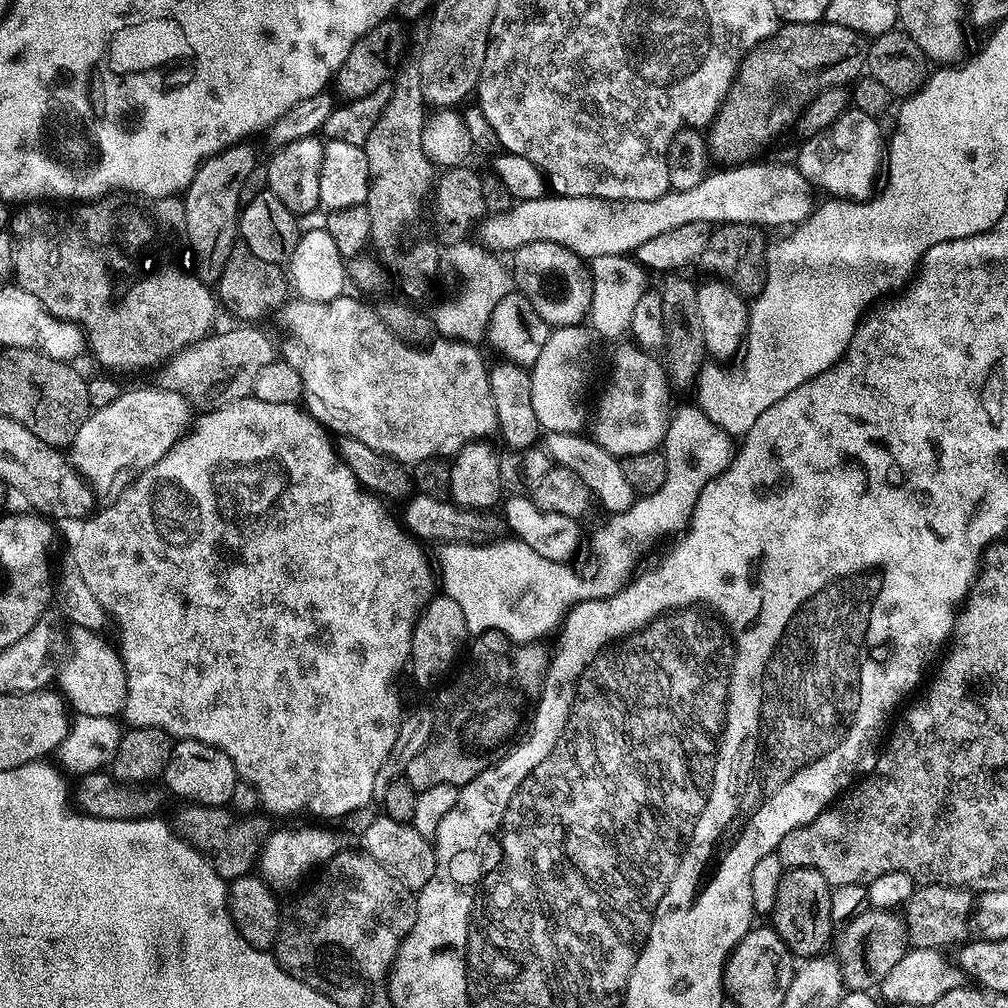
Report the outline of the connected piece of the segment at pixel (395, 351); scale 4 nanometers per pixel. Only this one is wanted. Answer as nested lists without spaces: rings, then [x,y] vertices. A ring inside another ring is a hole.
[[[351,294],[330,302],[292,298],[279,309],[279,316],[280,328],[284,331],[280,344],[278,340],[279,355],[294,366],[302,380],[303,407],[329,433],[366,442],[370,450],[393,456],[405,466],[415,466],[419,460],[455,457],[468,443],[483,441],[497,431],[494,398],[488,381],[490,368],[484,365],[477,345],[447,338],[423,350],[403,344],[380,320],[375,307],[355,300]]]

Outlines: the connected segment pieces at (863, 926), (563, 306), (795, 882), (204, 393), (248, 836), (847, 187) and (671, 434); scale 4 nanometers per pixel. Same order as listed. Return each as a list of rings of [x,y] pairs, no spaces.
[[[869,907],[868,911],[858,914],[858,918],[854,918],[854,922],[850,922],[850,926],[839,929],[834,940],[834,948],[835,944],[834,956],[840,965],[845,989],[849,992],[871,993],[873,990],[879,989],[886,974],[890,974],[890,970],[894,970],[894,966],[898,966],[898,962],[904,956],[909,947],[908,931],[904,926],[903,919],[895,911],[884,912],[881,908]]]
[[[530,242],[510,256],[510,271],[515,291],[526,297],[530,306],[553,329],[576,326],[591,310],[592,274],[589,265],[566,246],[554,242]]]
[[[790,868],[778,882],[777,901],[770,913],[771,927],[786,942],[793,957],[819,957],[824,947],[829,947],[834,936],[830,922],[830,894],[832,888],[828,880],[813,868]]]
[[[236,326],[229,332],[217,331],[176,353],[159,369],[159,387],[173,396],[187,400],[197,413],[213,412],[222,406],[244,400],[252,395],[254,378],[274,358],[274,344],[256,326]]]
[[[188,804],[180,806],[173,814],[170,827],[189,847],[201,852],[222,879],[231,882],[240,876],[249,875],[260,859],[262,835],[252,822],[251,819],[237,816],[227,807],[206,808],[201,804]]]
[[[849,110],[838,117],[826,130],[822,130],[817,136],[807,137],[800,148],[800,157],[794,160],[795,167],[799,168],[809,184],[820,188],[832,198],[842,200],[870,200],[877,191],[876,175],[881,175],[882,161],[886,156],[886,140],[879,134],[877,117],[867,116],[866,113],[857,110]]]
[[[697,405],[682,406],[671,413],[662,445],[667,462],[667,480],[662,489],[651,496],[639,497],[626,511],[613,513],[608,518],[604,535],[596,542],[598,570],[589,576],[580,573],[576,577],[576,580],[580,578],[580,584],[592,588],[592,593],[588,592],[590,600],[613,596],[633,577],[632,570],[636,564],[631,553],[636,540],[661,532],[668,537],[674,536],[689,525],[701,492],[732,463],[734,442],[732,444],[731,440],[731,435],[710,422]]]

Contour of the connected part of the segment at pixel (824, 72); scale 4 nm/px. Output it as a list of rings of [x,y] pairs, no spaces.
[[[817,22],[815,24],[789,24],[785,23],[783,26],[777,27],[776,33],[770,37],[769,40],[764,40],[760,44],[755,44],[750,48],[747,54],[744,55],[743,60],[740,61],[740,68],[736,72],[736,76],[732,79],[730,90],[726,94],[723,102],[720,104],[720,109],[716,112],[716,116],[710,121],[712,129],[706,132],[706,143],[710,149],[711,155],[717,156],[721,161],[719,162],[724,166],[735,166],[751,161],[764,147],[767,146],[771,140],[776,140],[783,134],[787,128],[791,129],[796,121],[800,119],[800,115],[806,110],[806,106],[811,100],[816,97],[823,88],[830,88],[833,86],[844,86],[849,82],[855,81],[857,77],[865,71],[866,61],[868,58],[868,50],[866,47],[865,37],[859,36],[854,30],[846,30],[846,26],[834,26],[827,22]]]

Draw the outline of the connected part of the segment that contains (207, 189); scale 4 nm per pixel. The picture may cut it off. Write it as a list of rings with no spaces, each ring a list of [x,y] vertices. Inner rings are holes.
[[[251,143],[233,144],[219,152],[217,156],[212,156],[204,161],[194,174],[192,184],[182,196],[184,202],[184,236],[186,237],[186,244],[192,247],[192,260],[196,263],[194,275],[201,284],[207,286],[215,285],[219,281],[222,270],[226,266],[226,258],[230,258],[230,250],[238,240],[238,217],[242,211],[242,205],[239,202],[241,181],[258,164],[256,152],[248,144]]]

